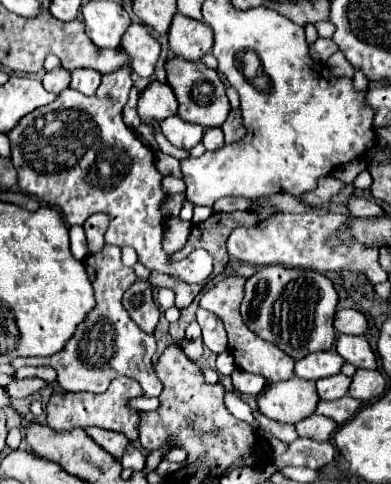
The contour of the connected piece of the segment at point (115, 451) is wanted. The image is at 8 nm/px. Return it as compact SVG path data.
M89 426L85 428L85 432L101 446L105 448L111 456L115 458L121 458L125 446L129 444L129 440L125 438L125 434L121 432L113 432L113 430L103 430L103 428L97 428L97 426Z

